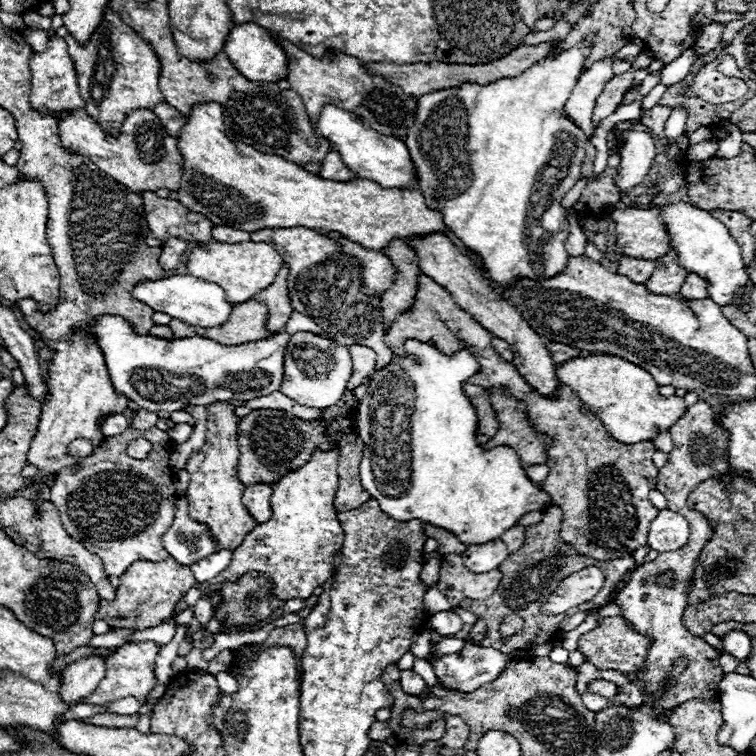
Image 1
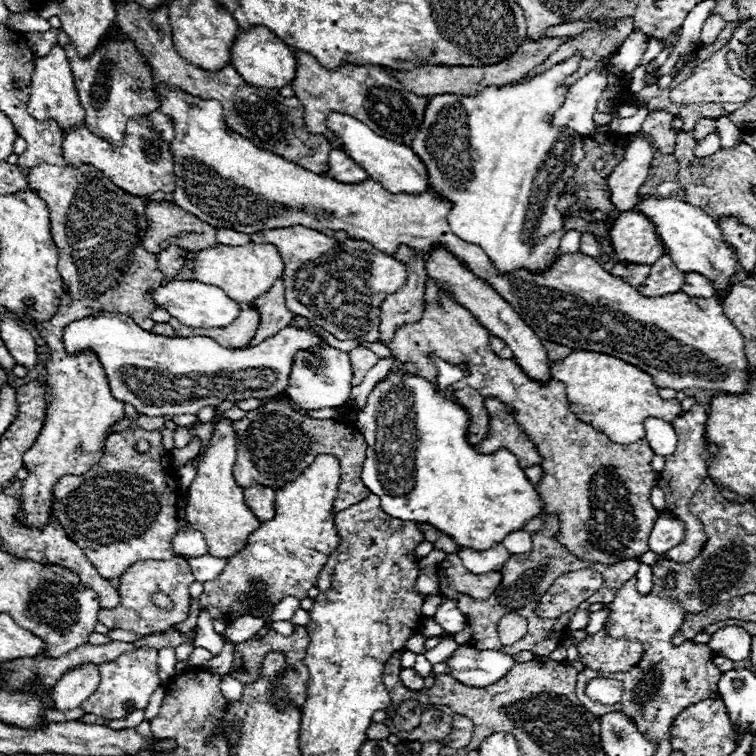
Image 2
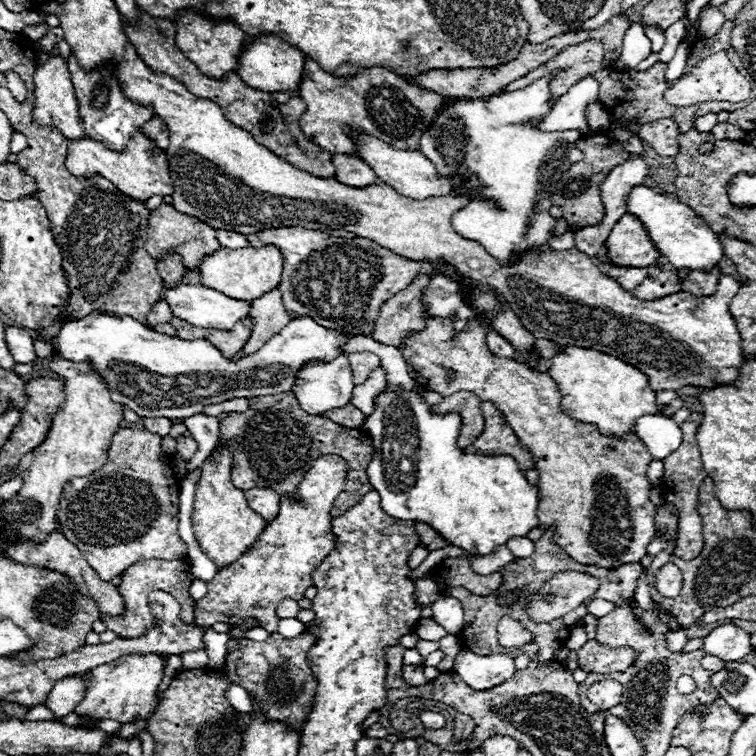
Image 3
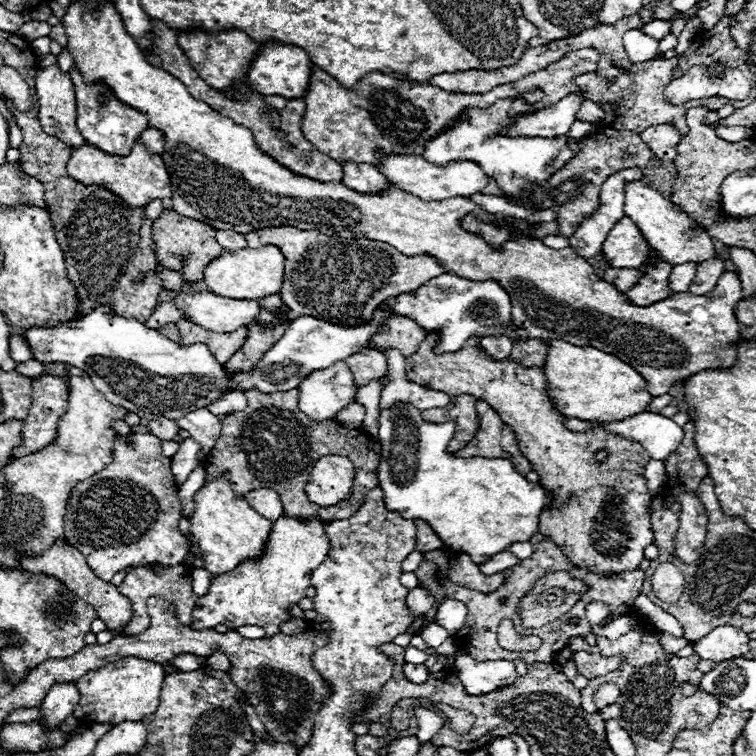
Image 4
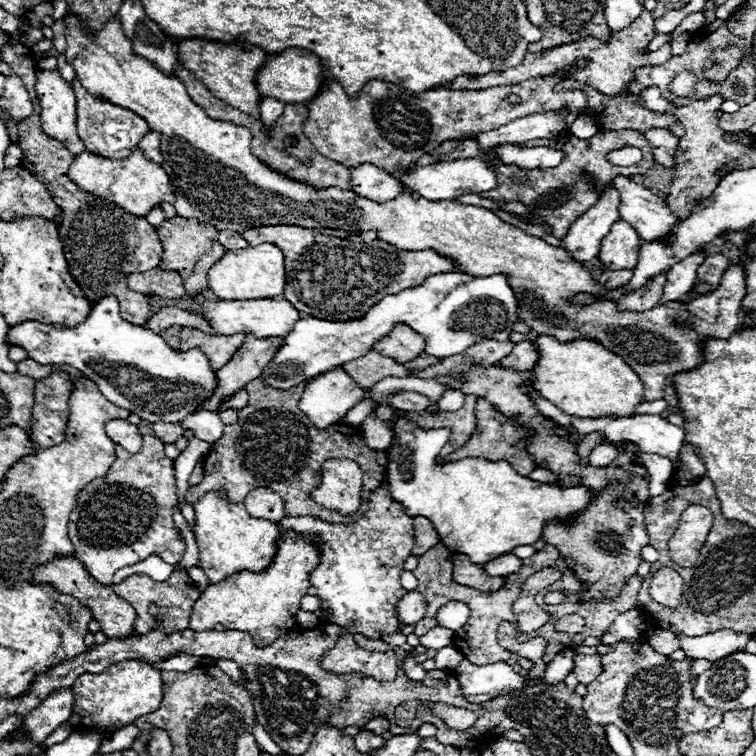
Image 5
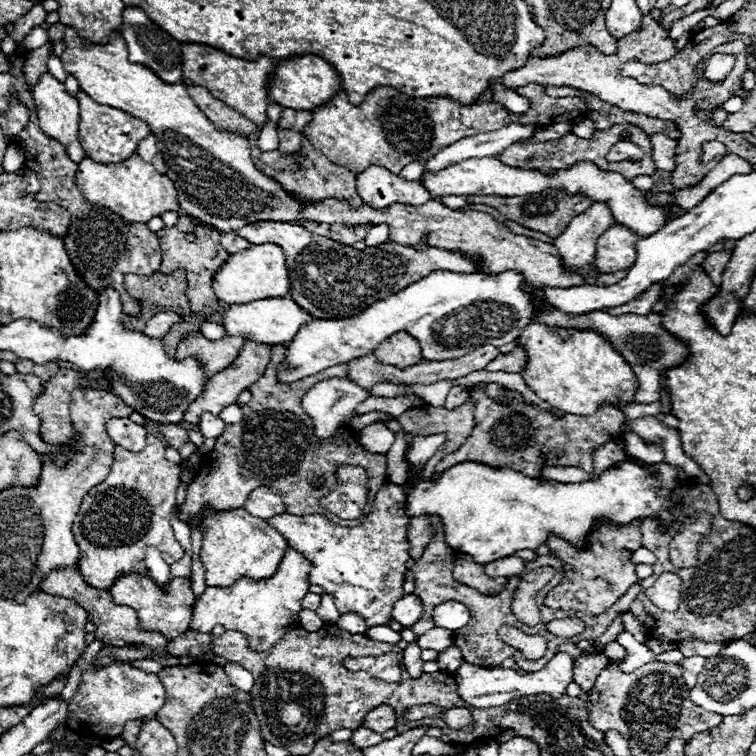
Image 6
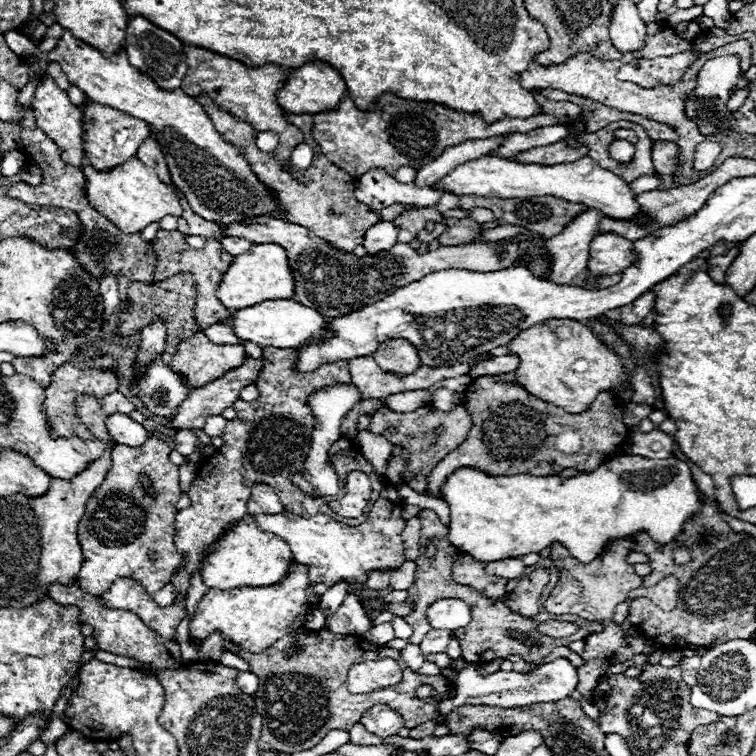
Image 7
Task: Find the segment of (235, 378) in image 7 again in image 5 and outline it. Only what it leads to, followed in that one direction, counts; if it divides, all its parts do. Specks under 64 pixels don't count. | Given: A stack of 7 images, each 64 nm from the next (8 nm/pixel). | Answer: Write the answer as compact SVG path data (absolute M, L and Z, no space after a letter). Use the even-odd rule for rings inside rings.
M246 336L242 348L232 356L232 360L222 366L218 370L216 376L220 376L220 384L216 384L216 392L212 392L212 396L200 406L200 408L208 408L210 412L218 412L220 404L234 396L238 390L246 388L248 382L252 382L254 378L262 376L264 366L272 360L270 356L276 352L276 348L282 344L282 340L278 338L254 338L254 336Z

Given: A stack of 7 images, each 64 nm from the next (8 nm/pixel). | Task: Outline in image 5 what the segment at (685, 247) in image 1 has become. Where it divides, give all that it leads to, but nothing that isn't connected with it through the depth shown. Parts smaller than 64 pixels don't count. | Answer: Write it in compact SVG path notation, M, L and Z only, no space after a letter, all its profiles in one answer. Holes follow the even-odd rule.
M614 176L610 184L620 196L620 218L628 220L628 224L640 232L642 240L656 240L666 236L680 220L670 212L668 204L660 196L652 194L640 184L634 184L626 176Z

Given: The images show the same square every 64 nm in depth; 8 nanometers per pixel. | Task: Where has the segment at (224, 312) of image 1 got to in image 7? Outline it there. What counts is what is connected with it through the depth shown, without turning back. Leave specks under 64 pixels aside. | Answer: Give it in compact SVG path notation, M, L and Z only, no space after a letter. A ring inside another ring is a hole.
M266 300L256 306L236 310L234 312L234 332L242 340L256 342L260 346L274 346L274 348L300 348L304 344L318 344L324 338L332 338L332 332L326 332L328 320L320 316L314 308L302 306L296 300Z

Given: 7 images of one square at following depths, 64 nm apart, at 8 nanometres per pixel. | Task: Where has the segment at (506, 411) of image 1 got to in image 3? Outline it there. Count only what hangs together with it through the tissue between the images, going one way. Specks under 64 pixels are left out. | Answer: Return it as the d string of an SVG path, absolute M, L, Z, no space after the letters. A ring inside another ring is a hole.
M482 402L480 410L482 410L482 416L484 416L484 432L464 452L466 454L484 454L484 456L508 454L518 462L518 468L522 472L534 468L534 462L532 462L530 454L526 452L524 446L520 446L518 436L504 422L502 414L494 408L494 404Z

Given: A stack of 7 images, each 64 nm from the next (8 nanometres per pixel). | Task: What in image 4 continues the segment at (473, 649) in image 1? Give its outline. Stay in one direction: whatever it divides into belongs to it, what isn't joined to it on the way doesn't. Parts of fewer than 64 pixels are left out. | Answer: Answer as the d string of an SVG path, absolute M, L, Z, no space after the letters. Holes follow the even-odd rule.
M458 654L454 670L462 680L464 688L472 696L496 692L508 684L514 684L518 674L510 660L488 660L476 662L468 654Z

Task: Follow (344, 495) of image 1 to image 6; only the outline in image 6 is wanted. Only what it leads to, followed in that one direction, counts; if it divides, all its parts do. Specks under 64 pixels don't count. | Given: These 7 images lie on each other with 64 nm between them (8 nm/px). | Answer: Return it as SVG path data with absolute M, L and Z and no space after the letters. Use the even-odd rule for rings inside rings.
M274 346L270 364L260 376L256 384L250 386L252 402L238 404L242 410L242 420L238 424L228 424L224 430L224 436L218 438L216 448L204 456L204 460L198 466L196 480L190 484L182 512L180 522L190 522L194 518L198 530L202 532L202 508L208 506L214 512L228 512L244 508L244 502L248 500L250 492L258 486L270 486L276 494L284 500L286 512L296 516L308 516L308 514L324 514L332 522L337 524L355 527L362 523L364 516L345 520L334 516L332 512L324 510L320 506L320 492L310 486L310 480L314 476L322 474L322 468L336 468L340 464L352 464L360 466L368 474L368 494L374 496L386 482L386 456L376 456L366 452L358 440L354 430L340 428L334 438L320 444L320 440L314 436L312 418L302 410L302 396L322 380L333 377L348 378L346 363L326 368L322 372L302 380L296 380L292 384L282 384L276 378L278 364L282 364L286 354L286 348Z

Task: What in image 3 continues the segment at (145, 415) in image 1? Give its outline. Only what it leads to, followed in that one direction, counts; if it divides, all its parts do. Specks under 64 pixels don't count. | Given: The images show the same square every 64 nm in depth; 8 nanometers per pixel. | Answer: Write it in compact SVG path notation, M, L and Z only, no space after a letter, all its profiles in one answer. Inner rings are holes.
M144 418L142 424L146 430L156 432L158 436L168 436L170 428L172 428L172 420L168 420L168 418L148 418L148 420Z

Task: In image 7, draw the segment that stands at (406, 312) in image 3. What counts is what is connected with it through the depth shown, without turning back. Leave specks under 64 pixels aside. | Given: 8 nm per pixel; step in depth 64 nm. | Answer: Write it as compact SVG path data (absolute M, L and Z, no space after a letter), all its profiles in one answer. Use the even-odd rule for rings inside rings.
M388 340L380 344L380 348L372 356L376 364L380 364L380 368L396 376L408 376L410 372L416 372L416 368L420 368L418 352L406 340Z

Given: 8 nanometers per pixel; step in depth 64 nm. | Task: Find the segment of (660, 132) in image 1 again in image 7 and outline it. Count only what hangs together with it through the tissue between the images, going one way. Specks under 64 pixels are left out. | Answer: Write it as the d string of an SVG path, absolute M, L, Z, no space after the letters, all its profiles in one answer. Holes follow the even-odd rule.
M654 142L652 164L658 176L672 176L678 164L678 146L674 142Z

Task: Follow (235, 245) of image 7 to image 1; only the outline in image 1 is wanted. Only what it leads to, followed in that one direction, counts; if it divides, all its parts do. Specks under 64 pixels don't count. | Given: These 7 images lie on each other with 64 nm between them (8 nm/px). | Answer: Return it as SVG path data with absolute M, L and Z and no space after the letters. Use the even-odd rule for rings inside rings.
M214 226L212 236L218 242L232 242L232 244L236 244L236 242L248 242L250 240L248 232L236 230L236 228L230 228L230 226Z

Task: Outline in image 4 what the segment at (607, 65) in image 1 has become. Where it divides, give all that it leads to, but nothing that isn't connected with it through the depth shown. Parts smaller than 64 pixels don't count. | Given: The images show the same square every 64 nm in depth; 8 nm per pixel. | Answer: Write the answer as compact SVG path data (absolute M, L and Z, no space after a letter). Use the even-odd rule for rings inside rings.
M576 94L562 98L556 106L520 116L508 128L502 128L500 134L504 136L562 136L570 130L572 122L576 120L576 110L580 108L582 100Z

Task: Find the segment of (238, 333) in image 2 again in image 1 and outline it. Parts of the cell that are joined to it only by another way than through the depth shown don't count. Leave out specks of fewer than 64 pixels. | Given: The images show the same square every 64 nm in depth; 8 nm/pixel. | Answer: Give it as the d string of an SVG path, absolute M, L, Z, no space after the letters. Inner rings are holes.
M258 300L236 304L232 310L232 316L226 324L216 328L200 328L200 326L186 326L180 320L170 320L170 328L174 332L174 338L190 338L190 336L202 336L216 340L222 346L240 346L246 342L256 342L262 338L272 336L264 328L266 322L266 306Z

